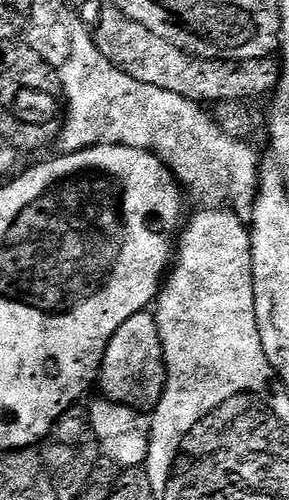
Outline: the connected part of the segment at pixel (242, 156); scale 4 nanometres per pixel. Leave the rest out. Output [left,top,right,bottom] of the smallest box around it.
[54,23,262,224]

